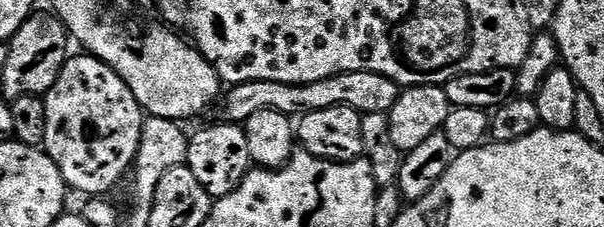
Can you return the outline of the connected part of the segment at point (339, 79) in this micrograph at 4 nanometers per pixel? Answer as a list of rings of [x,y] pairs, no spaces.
[[[343,72],[327,80],[315,80],[311,84],[279,84],[267,80],[239,82],[233,90],[224,95],[224,117],[234,124],[244,124],[255,112],[270,110],[290,116],[300,116],[311,112],[323,112],[323,108],[346,106],[358,114],[388,114],[390,108],[399,100],[402,87],[395,80],[379,72]]]

